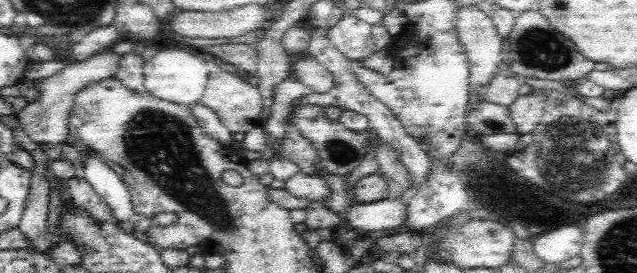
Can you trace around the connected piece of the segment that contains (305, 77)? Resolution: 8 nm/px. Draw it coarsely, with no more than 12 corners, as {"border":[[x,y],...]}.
{"border":[[314,57],[294,58],[292,79],[328,92],[334,75]]}

